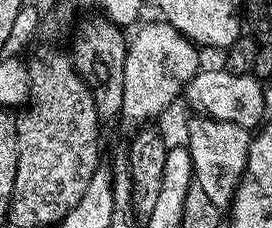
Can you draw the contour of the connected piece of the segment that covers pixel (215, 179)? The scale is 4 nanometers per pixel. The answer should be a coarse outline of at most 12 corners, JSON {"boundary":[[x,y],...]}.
{"boundary":[[195,116],[185,146],[194,181],[228,209],[252,131]]}

